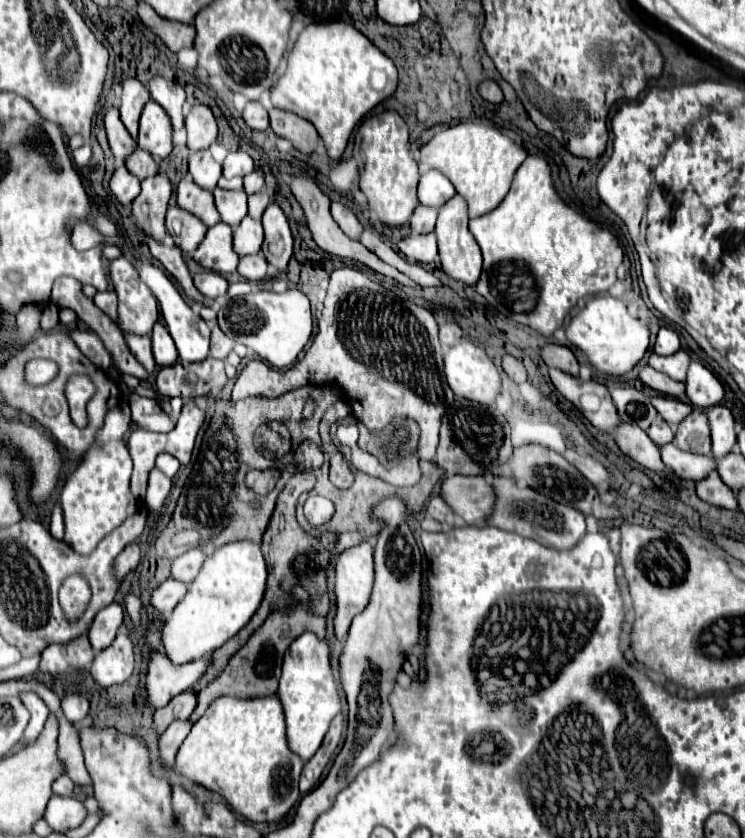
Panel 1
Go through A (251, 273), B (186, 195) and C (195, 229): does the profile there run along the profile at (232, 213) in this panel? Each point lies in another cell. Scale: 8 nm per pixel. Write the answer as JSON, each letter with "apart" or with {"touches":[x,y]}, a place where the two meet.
{"A":"apart","B":{"touches":[216,206]},"C":"apart"}

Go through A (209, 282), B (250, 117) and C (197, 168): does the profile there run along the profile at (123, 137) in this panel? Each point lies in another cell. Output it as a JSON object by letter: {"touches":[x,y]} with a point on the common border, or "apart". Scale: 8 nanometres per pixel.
{"A":"apart","B":"apart","C":"apart"}

